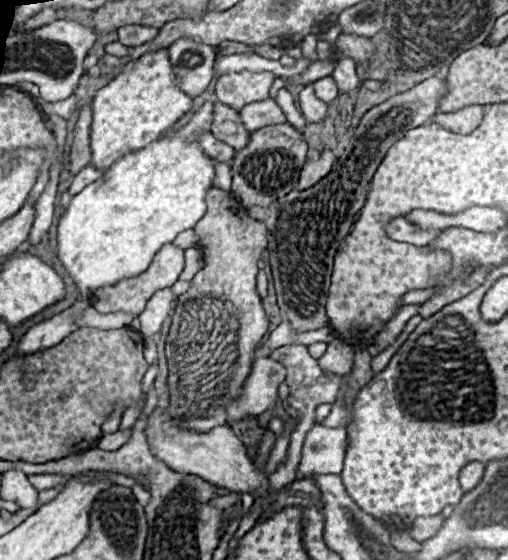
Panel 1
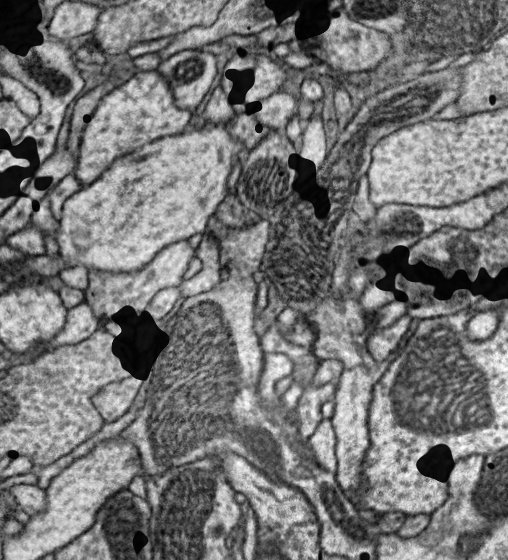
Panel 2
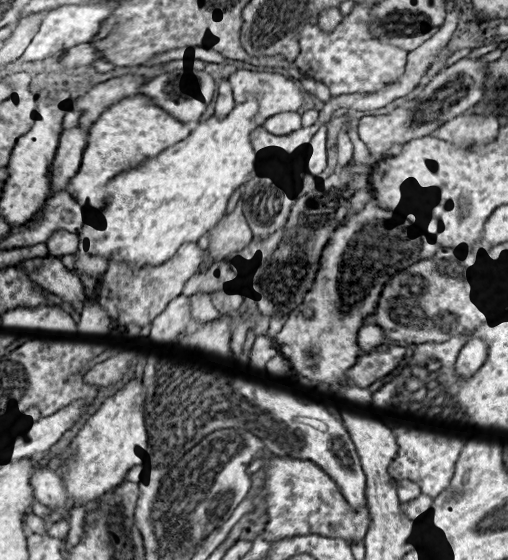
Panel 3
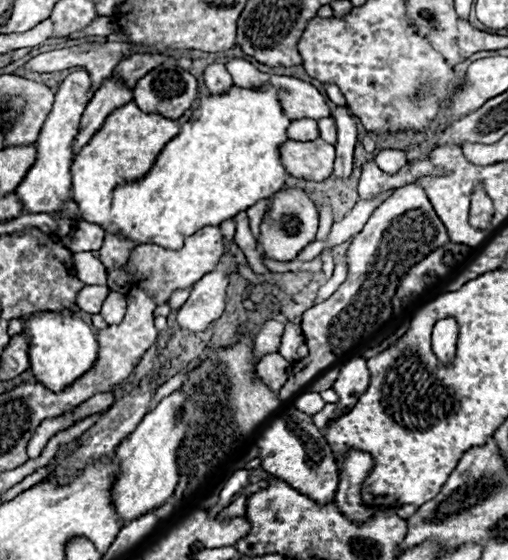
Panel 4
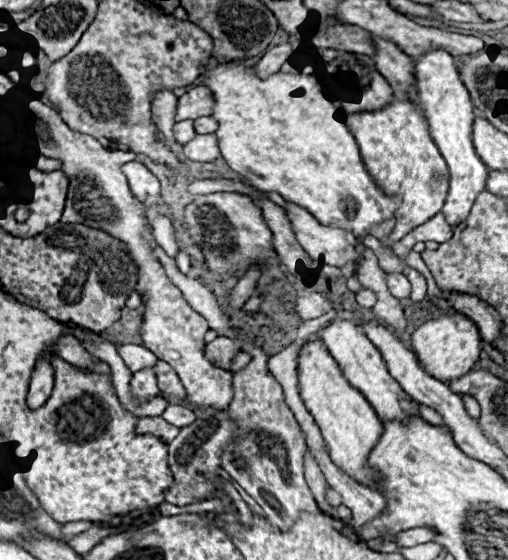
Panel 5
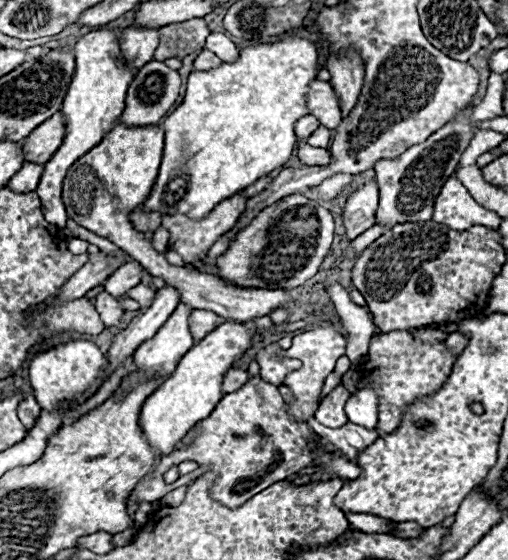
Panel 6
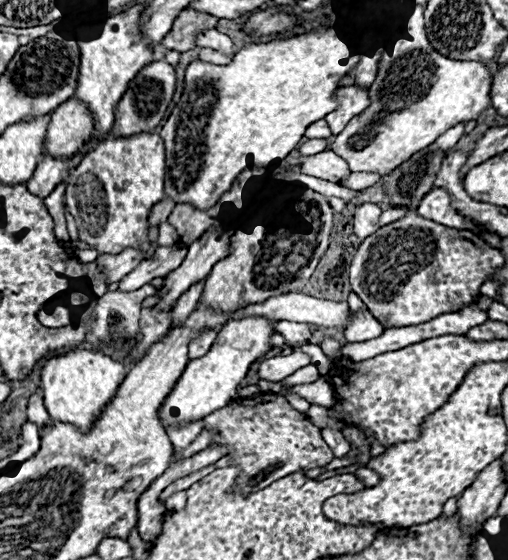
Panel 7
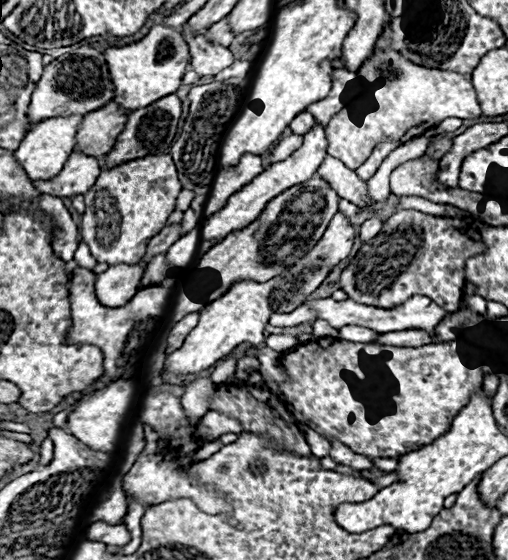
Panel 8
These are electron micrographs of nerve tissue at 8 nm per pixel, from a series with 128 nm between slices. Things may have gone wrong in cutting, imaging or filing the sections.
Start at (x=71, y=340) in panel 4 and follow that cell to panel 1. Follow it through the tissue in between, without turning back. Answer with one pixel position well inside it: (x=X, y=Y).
(x=26, y=286)

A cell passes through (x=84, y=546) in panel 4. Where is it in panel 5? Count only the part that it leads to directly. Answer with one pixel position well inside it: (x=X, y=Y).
(x=418, y=536)

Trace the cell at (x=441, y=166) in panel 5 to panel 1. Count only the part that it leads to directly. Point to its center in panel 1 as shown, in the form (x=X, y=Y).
(x=138, y=106)

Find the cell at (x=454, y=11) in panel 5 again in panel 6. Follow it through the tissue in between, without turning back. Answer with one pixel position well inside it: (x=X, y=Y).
(x=117, y=4)

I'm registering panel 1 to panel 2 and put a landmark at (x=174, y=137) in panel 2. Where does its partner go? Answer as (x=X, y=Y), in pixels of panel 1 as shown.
(x=167, y=132)

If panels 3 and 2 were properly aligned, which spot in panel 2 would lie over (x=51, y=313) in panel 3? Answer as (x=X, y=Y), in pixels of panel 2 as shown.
(x=45, y=307)

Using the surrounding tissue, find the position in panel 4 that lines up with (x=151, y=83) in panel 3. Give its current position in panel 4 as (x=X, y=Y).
(x=148, y=73)

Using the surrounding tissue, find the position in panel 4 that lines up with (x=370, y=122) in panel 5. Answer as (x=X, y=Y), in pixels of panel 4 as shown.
(x=150, y=133)

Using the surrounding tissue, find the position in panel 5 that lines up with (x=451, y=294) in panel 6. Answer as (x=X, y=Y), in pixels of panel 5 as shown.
(x=50, y=289)

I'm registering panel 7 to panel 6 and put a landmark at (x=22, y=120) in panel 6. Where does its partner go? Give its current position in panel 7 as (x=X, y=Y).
(x=22, y=118)

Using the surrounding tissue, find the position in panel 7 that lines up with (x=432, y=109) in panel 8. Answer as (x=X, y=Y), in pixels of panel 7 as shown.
(x=446, y=115)

